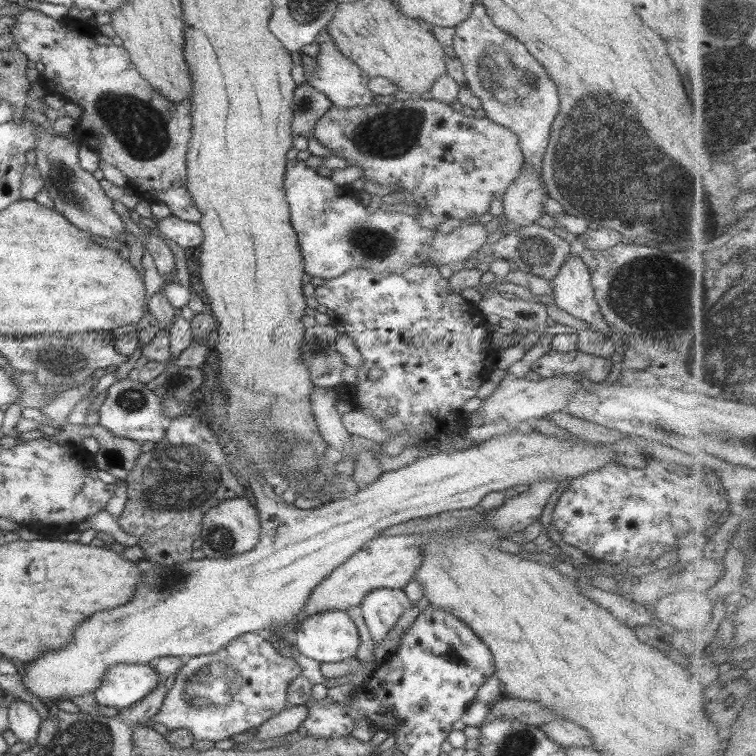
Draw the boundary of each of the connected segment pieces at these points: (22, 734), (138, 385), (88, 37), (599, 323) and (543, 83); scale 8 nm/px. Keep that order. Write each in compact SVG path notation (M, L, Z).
M6 697L4 704L8 708L9 730L14 733L18 742L30 745L29 748L36 746L43 722L38 712L28 703L13 697Z
M130 379L115 381L107 390L106 399L99 408L99 425L108 428L114 436L136 442L158 442L164 438L168 420L162 414L162 399L146 383Z
M20 6L19 13L14 17L14 28L12 28L12 39L14 39L14 45L28 57L28 60L32 62L42 62L45 69L41 72L41 84L46 94L60 94L64 99L74 104L78 104L82 108L82 115L80 120L77 121L77 126L73 129L73 134L75 138L78 139L81 143L90 146L94 150L99 160L104 160L106 163L112 164L122 172L122 174L128 178L128 186L134 190L137 196L144 201L148 201L150 204L163 202L168 205L172 215L176 218L180 218L185 222L192 222L194 224L200 223L201 213L198 211L197 205L192 201L188 190L186 189L187 184L187 152L188 145L191 141L192 136L192 126L191 126L191 99L184 99L182 101L168 101L162 93L156 91L136 69L136 65L132 63L128 51L124 47L118 47L112 43L112 39L109 39L105 35L96 34L90 26L90 30L86 30L86 34L82 34L82 30L72 30L68 24L64 22L56 22L54 17L50 17L46 14L43 14L42 11L37 9L31 9L28 7Z
M569 254L565 258L558 275L554 277L553 299L557 308L561 311L566 311L572 317L580 319L590 325L590 330L600 331L606 335L608 333L608 322L603 318L600 313L599 304L596 302L593 288L591 285L591 271L588 266L581 259L581 256L574 256Z
M475 4L470 16L455 26L452 48L462 62L466 86L481 100L486 116L514 132L528 173L541 177L542 156L548 148L552 123L559 111L556 83L548 71L514 36L496 27L484 4Z

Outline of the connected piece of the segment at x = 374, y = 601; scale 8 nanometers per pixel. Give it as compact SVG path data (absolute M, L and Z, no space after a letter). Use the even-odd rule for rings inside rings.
M378 588L366 594L360 607L375 647L388 636L398 618L414 605L403 589Z

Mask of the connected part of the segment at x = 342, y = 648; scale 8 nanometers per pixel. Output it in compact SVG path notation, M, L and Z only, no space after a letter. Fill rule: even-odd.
M328 610L308 616L299 624L295 635L294 642L300 655L316 660L320 664L343 661L352 663L360 644L360 635L354 621L350 619L346 611L342 610Z

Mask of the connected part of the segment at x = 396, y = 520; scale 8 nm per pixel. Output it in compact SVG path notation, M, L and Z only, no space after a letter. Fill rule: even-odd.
M220 385L214 387L212 406L214 406L215 424L213 428L215 429L216 440L219 441L220 446L222 446L226 455L234 456L234 462L240 463L238 464L238 468L240 468L240 472L242 472L242 476L244 476L243 478L247 479L248 484L250 484L250 487L248 487L250 490L249 495L253 499L254 505L257 508L261 524L260 540L258 540L258 544L256 544L256 546L254 546L250 552L234 555L227 559L210 559L206 557L199 560L190 559L182 563L160 565L158 567L155 566L152 567L152 569L150 569L148 572L142 572L140 579L138 579L138 583L136 583L136 591L134 591L134 595L128 599L128 603L118 605L116 608L112 608L112 610L102 610L102 612L98 612L96 616L90 616L90 618L88 618L88 620L86 620L82 626L76 626L76 630L74 630L74 633L72 633L72 642L66 643L66 645L64 645L64 647L60 647L60 649L52 649L50 652L44 652L36 657L33 662L26 664L26 668L24 668L24 672L22 672L22 674L24 674L22 684L24 685L24 688L30 692L30 694L33 694L36 698L40 699L40 701L64 701L67 699L72 699L76 696L84 696L84 694L87 693L94 693L99 686L103 684L103 679L105 678L107 671L113 665L152 665L158 658L162 657L182 657L187 659L189 657L215 654L240 635L254 631L260 633L271 630L272 627L292 627L292 625L296 623L296 619L298 619L298 613L300 613L300 611L306 607L306 601L308 601L310 593L314 592L314 589L320 585L322 581L324 581L324 577L328 577L328 575L330 575L330 573L332 573L336 567L344 564L346 560L348 560L354 553L356 553L356 551L358 551L358 549L362 549L362 545L380 535L380 531L382 531L382 529L386 529L392 525L406 523L412 519L436 517L441 512L446 512L448 510L460 510L462 508L478 509L480 501L487 494L494 491L500 492L506 490L506 488L518 486L518 484L530 485L532 482L538 482L538 480L552 480L552 478L554 478L554 480L565 480L566 478L573 479L577 476L582 476L583 474L599 470L600 468L608 467L612 464L620 465L619 459L616 457L616 453L614 453L614 451L610 451L611 447L608 446L608 444L588 441L584 437L578 439L577 437L570 435L566 435L566 438L561 440L552 435L544 435L536 428L533 428L530 433L522 433L522 431L518 431L518 429L514 427L510 428L510 431L504 435L499 435L496 438L482 441L480 444L474 445L474 447L464 449L464 451L454 451L452 453L439 452L433 456L417 458L413 464L406 467L400 467L400 469L386 471L385 473L383 472L374 483L361 487L360 490L354 495L344 496L341 499L330 501L328 504L319 505L314 508L304 510L301 509L298 504L288 504L284 502L282 496L276 495L272 485L270 485L268 481L262 477L262 473L260 473L260 471L258 471L258 469L251 464L251 461L246 456L243 456L243 453L238 449L238 447L236 447L236 445L234 445L234 441L232 441L232 439L230 439L230 435L226 433L226 427L222 425L224 418L226 418L226 408L228 408L228 405L226 405L226 393L222 391L222 387L220 387Z

